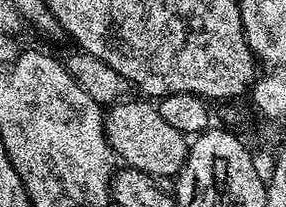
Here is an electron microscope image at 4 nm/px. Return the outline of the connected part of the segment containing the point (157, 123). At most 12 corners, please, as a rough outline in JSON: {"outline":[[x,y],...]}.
{"outline":[[127,99],[105,114],[106,142],[123,166],[177,178],[187,134],[157,104]]}

